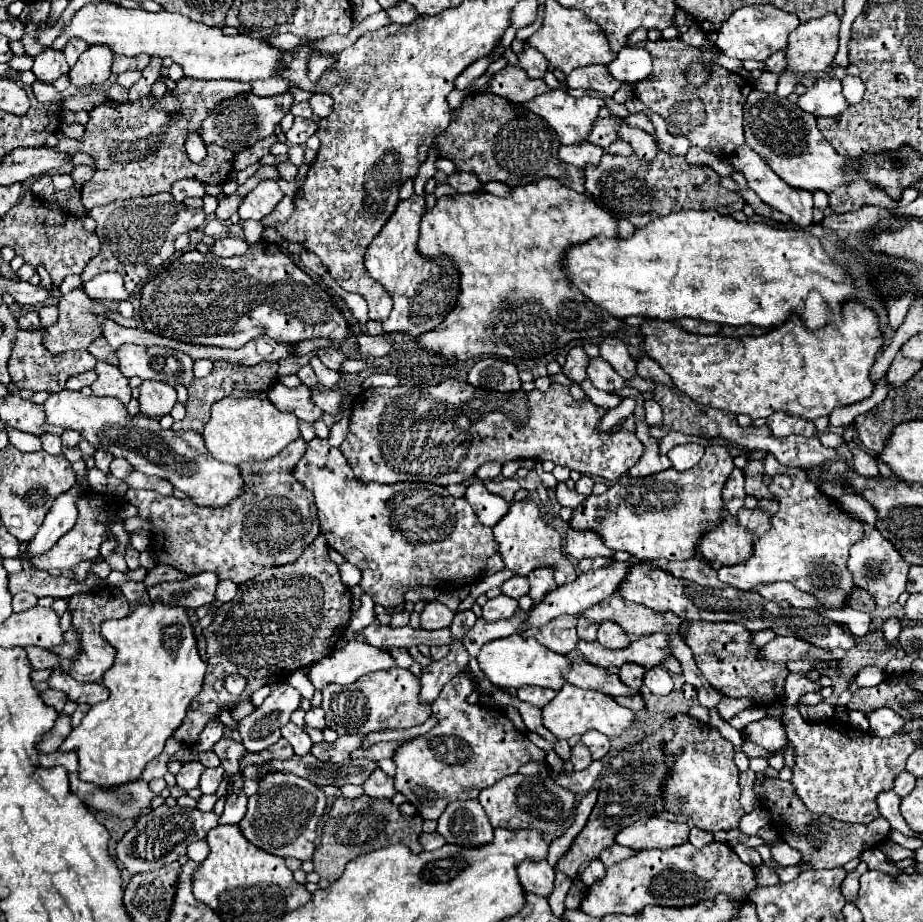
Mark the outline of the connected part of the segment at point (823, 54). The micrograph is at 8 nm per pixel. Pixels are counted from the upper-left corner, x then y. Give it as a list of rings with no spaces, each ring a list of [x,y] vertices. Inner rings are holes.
[[[834,14],[802,22],[788,36],[786,68],[796,74],[828,68],[838,52],[838,28],[840,18]]]

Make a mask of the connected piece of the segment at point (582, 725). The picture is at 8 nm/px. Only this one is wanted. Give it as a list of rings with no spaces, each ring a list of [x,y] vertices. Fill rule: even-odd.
[[[564,684],[562,690],[554,696],[554,700],[542,708],[544,728],[548,728],[560,740],[568,740],[574,734],[582,736],[588,730],[598,730],[606,736],[614,736],[628,730],[632,722],[634,722],[634,712],[624,706],[618,706],[612,696],[604,696],[602,692],[582,690],[572,684]]]

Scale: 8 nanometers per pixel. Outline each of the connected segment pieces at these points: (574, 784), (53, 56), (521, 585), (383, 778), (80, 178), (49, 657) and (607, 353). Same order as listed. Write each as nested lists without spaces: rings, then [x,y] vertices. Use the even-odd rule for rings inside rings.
[[[592,762],[590,768],[582,770],[582,772],[572,772],[572,774],[552,774],[552,778],[564,786],[570,788],[574,794],[578,792],[588,792],[594,788],[594,784],[598,782],[598,778],[604,772],[604,764],[602,762]]]
[[[46,48],[42,54],[38,54],[32,66],[36,80],[44,84],[54,84],[62,74],[68,74],[68,70],[70,66],[66,64],[64,54],[54,48]]]
[[[514,576],[514,578],[510,578],[508,582],[504,582],[502,592],[504,592],[506,596],[510,596],[510,598],[520,598],[520,596],[524,596],[524,594],[530,592],[530,582],[528,582],[528,578]]]
[[[380,768],[370,774],[370,778],[364,782],[362,788],[370,798],[392,798],[396,794],[394,780],[388,778]]]
[[[74,166],[71,176],[76,184],[84,184],[94,176],[94,168],[92,166]]]
[[[28,648],[26,650],[26,656],[32,664],[34,670],[42,670],[42,668],[58,668],[58,656],[52,654],[50,650],[42,650],[42,648]]]
[[[606,338],[600,344],[600,356],[624,378],[630,380],[636,376],[636,362],[634,358],[626,352],[626,344],[620,338]]]

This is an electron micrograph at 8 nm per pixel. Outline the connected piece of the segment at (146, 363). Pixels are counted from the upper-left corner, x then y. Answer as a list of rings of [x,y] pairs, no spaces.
[[[124,344],[118,350],[120,372],[128,378],[138,376],[142,380],[166,382],[172,388],[184,386],[188,388],[194,382],[192,364],[194,360],[184,352],[174,352],[170,348],[142,348],[134,344]]]

